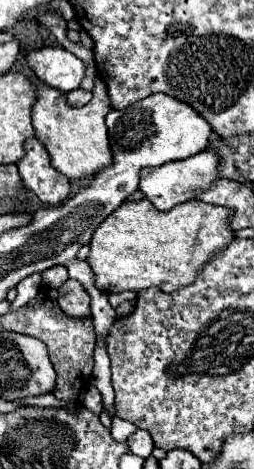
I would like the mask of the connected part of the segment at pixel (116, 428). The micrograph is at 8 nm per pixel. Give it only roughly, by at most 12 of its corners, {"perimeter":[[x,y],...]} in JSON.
{"perimeter":[[113,418],[111,436],[123,442],[137,428],[123,420]]}

